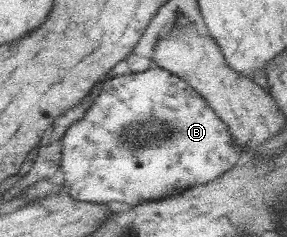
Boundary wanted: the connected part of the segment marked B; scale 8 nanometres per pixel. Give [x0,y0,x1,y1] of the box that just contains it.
[58,65,244,205]

